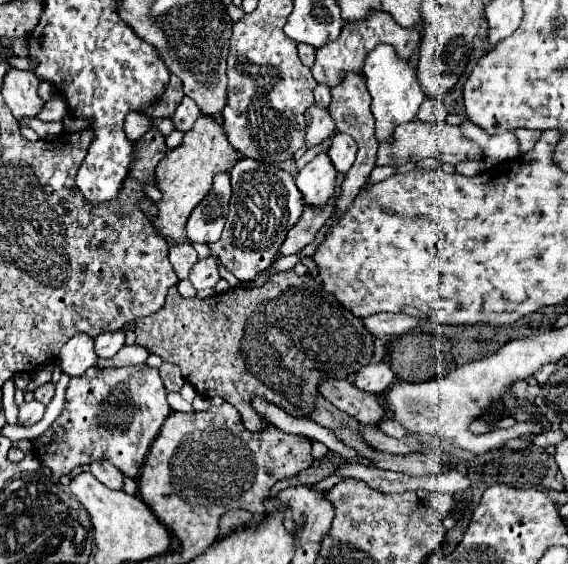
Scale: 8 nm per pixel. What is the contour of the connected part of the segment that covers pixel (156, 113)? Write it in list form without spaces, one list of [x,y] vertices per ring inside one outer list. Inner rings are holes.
[[[171,75],[169,77],[169,83],[165,87],[165,93],[161,95],[159,103],[153,103],[153,107],[147,107],[147,109],[141,109],[139,113],[149,117],[149,119],[159,119],[159,117],[171,117],[173,111],[177,109],[177,105],[181,103],[183,99],[183,87],[181,87],[181,81],[179,77]]]

